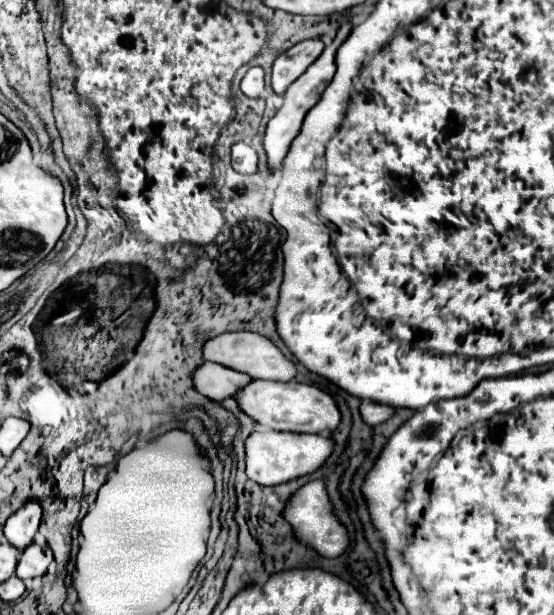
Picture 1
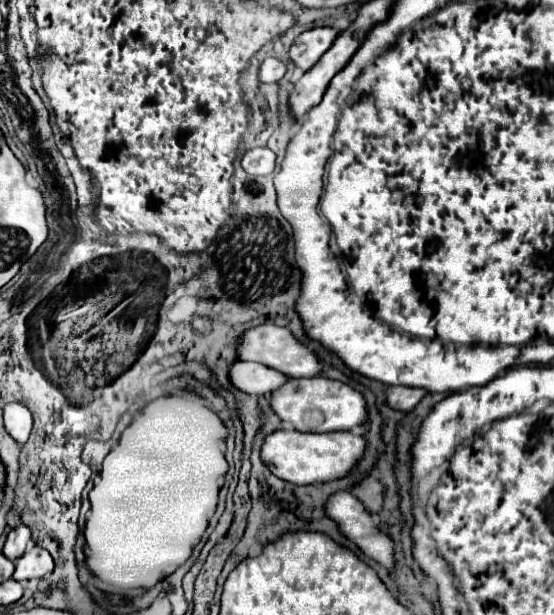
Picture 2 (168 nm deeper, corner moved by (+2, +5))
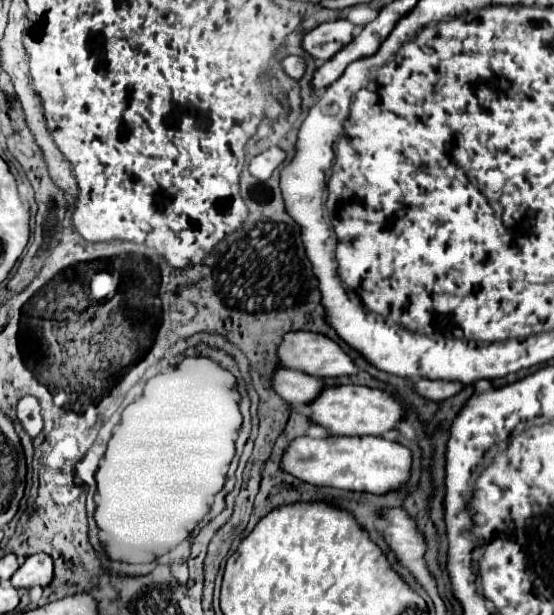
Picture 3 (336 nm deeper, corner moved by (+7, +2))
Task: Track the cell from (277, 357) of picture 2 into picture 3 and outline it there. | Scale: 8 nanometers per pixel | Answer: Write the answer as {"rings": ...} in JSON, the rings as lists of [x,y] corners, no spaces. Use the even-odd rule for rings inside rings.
{"rings":[[[287,332],[281,338],[281,344],[275,350],[277,362],[283,368],[299,370],[315,378],[337,378],[337,376],[351,376],[357,372],[351,358],[329,338],[315,334],[315,332]]]}

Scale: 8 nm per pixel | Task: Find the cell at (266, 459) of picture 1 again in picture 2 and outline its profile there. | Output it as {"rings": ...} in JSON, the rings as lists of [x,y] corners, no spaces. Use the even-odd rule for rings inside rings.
{"rings":[[[280,429],[266,437],[262,447],[262,459],[268,469],[294,485],[316,485],[326,481],[344,479],[364,457],[368,441],[360,433],[334,431],[334,433],[300,433]]]}

